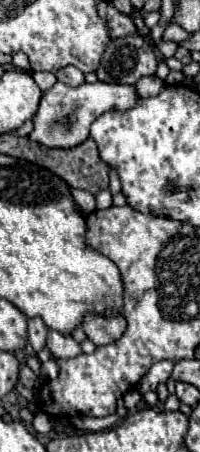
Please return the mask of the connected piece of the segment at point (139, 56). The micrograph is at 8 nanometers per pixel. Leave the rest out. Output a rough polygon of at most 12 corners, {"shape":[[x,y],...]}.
{"shape":[[136,33],[110,39],[98,81],[134,85],[156,55]]}

